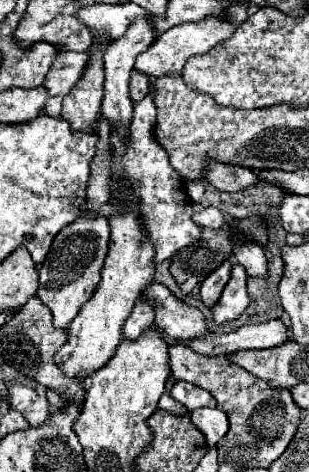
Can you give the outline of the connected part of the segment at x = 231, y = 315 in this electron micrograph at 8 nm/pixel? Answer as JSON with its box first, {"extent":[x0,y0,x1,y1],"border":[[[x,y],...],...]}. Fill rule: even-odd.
{"extent":[213,263,249,325],"border":[[[239,263],[233,265],[231,279],[229,279],[221,299],[213,307],[213,321],[215,323],[221,325],[227,321],[233,321],[245,311],[245,307],[249,305],[249,295],[245,291],[245,283],[247,283],[245,269]]]}

